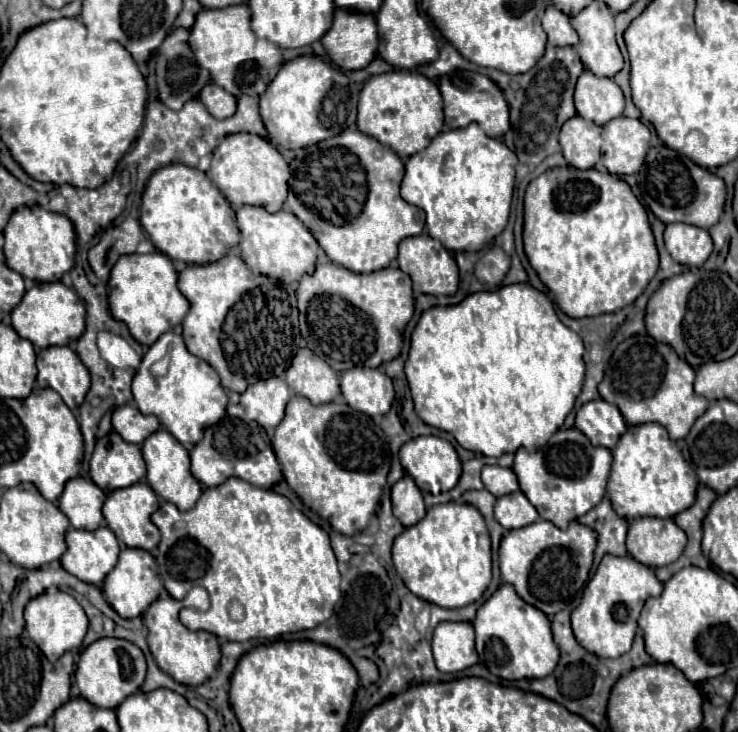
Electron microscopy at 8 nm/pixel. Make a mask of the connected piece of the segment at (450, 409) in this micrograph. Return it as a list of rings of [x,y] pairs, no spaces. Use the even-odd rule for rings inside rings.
[[[509,284],[509,286],[501,286],[499,290],[493,290],[493,292],[471,294],[457,306],[447,306],[447,308],[433,306],[431,310],[425,310],[421,320],[417,322],[415,330],[413,330],[413,336],[411,336],[411,350],[409,350],[409,360],[405,364],[405,374],[407,374],[407,380],[409,380],[411,394],[413,394],[415,412],[425,424],[449,432],[465,450],[481,452],[485,456],[503,456],[505,453],[512,453],[515,462],[515,452],[519,448],[523,448],[527,452],[545,448],[549,436],[563,424],[565,416],[573,410],[575,398],[579,396],[579,392],[583,388],[583,378],[585,378],[583,354],[585,354],[585,348],[583,348],[583,342],[581,342],[579,334],[569,330],[557,318],[553,302],[543,292],[535,290],[529,284]]]

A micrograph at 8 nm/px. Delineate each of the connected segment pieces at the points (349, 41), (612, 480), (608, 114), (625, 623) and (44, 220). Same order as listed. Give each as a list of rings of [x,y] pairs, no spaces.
[[[335,10],[333,28],[321,38],[329,58],[343,70],[361,70],[377,54],[377,24],[373,16]]]
[[[639,424],[629,426],[625,436],[621,436],[615,452],[613,466],[607,482],[607,494],[613,504],[613,510],[625,518],[673,518],[679,512],[687,510],[697,492],[697,474],[689,464],[685,464],[681,450],[661,424]]]
[[[589,70],[579,76],[575,88],[575,108],[579,116],[603,126],[621,116],[623,106],[623,92],[611,78],[597,78]]]
[[[605,556],[587,582],[581,604],[571,614],[571,626],[577,642],[595,656],[619,658],[629,652],[633,638],[637,634],[637,618],[647,598],[663,592],[663,584],[655,578],[655,572],[631,556]]]
[[[41,206],[19,208],[5,226],[5,258],[9,268],[37,282],[59,282],[75,264],[75,230],[65,214],[49,212]]]

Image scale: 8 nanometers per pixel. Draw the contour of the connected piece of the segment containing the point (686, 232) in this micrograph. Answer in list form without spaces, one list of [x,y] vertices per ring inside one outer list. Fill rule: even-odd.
[[[667,224],[665,246],[671,258],[685,266],[703,266],[713,252],[713,240],[705,228],[691,224]]]

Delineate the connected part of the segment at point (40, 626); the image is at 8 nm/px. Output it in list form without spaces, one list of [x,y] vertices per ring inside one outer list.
[[[43,592],[41,596],[33,598],[25,608],[25,622],[29,638],[41,648],[41,652],[47,656],[49,662],[57,662],[65,652],[79,650],[89,626],[89,620],[81,604],[71,594],[65,592],[55,592],[55,594]]]

